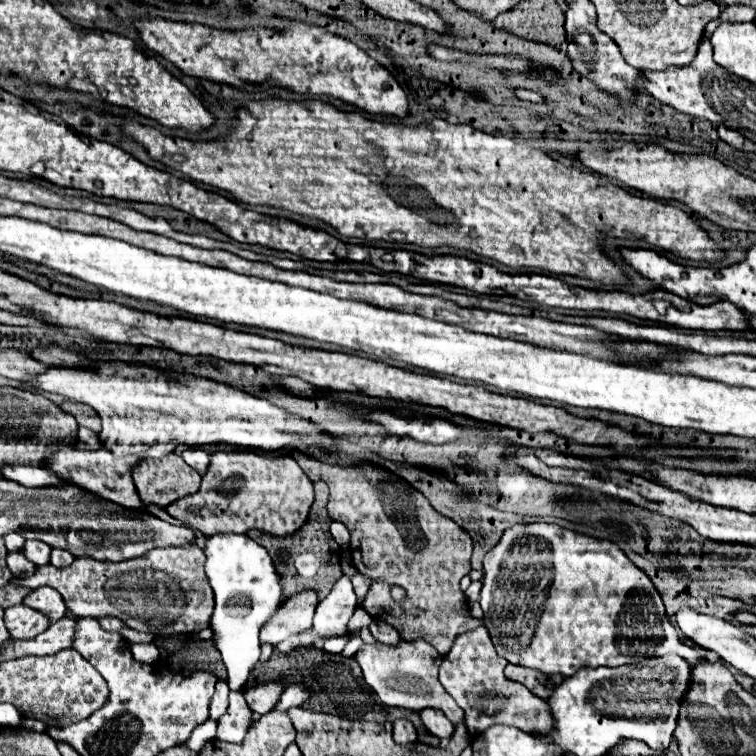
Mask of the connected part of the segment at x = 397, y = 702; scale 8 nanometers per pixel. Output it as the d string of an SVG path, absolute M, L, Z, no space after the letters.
M401 640L399 646L363 646L355 654L357 662L363 668L365 682L375 690L375 694L381 698L385 706L399 706L407 710L423 710L423 708L437 708L441 710L453 724L463 722L463 712L455 704L455 700L445 692L437 678L437 670L441 664L441 654L427 644L425 640L417 642L405 642Z

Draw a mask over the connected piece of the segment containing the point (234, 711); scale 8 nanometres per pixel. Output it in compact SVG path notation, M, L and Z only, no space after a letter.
M231 692L229 694L229 708L217 722L217 738L225 740L225 742L245 740L245 736L247 736L247 732L253 724L251 714L253 712L247 706L243 694L241 692Z

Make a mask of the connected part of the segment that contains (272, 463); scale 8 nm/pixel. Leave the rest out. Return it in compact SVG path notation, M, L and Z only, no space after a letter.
M217 450L211 454L211 464L201 488L191 496L175 500L165 510L179 522L207 536L229 532L247 534L249 530L291 536L305 524L311 504L313 484L291 454L263 456L253 450Z

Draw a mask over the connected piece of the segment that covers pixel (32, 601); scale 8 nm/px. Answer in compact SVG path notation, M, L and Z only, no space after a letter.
M41 586L33 592L29 592L29 596L25 596L23 604L31 606L31 608L37 608L51 622L57 622L59 618L63 618L67 614L67 606L65 606L61 594L53 588L47 588L47 586Z

